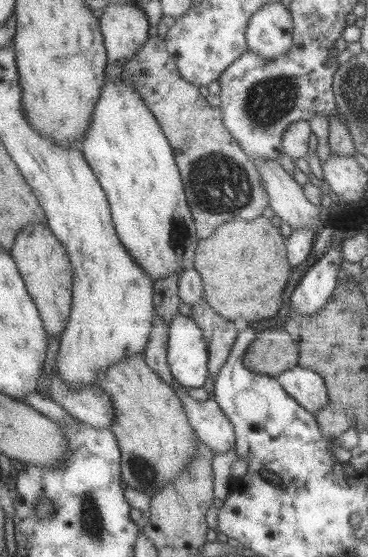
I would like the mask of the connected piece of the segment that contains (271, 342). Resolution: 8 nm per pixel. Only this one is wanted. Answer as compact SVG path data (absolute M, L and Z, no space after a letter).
M267 329L254 336L248 344L242 364L262 377L276 377L297 365L296 342L285 329Z

